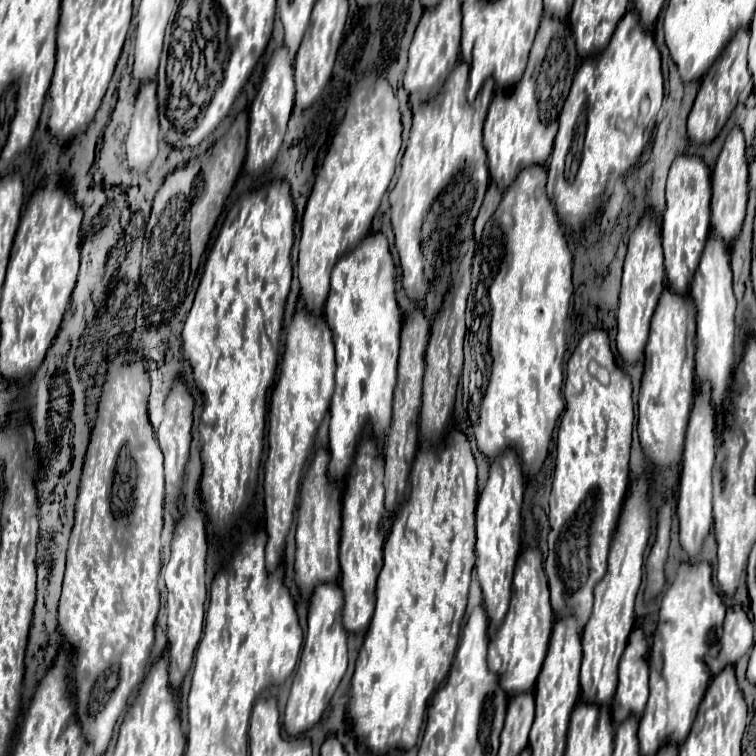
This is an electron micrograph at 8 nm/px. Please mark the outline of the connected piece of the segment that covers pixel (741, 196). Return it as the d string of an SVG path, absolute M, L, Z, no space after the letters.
M733 128L725 140L725 146L717 158L713 178L713 198L711 198L711 224L713 232L723 238L727 244L739 236L739 228L743 228L745 208L747 208L747 158L745 158L745 140L741 128Z

